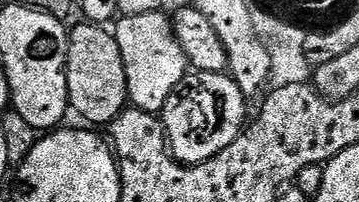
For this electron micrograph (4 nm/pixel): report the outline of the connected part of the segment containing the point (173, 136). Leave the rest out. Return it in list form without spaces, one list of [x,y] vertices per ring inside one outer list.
[[[188,72],[181,80],[181,84],[177,84],[173,92],[169,92],[169,100],[165,100],[161,111],[163,133],[167,135],[167,144],[172,156],[185,166],[196,166],[217,156],[217,152],[229,148],[229,144],[233,144],[233,140],[237,140],[237,136],[245,129],[245,123],[249,118],[247,102],[248,99],[241,92],[241,88],[226,73]]]

